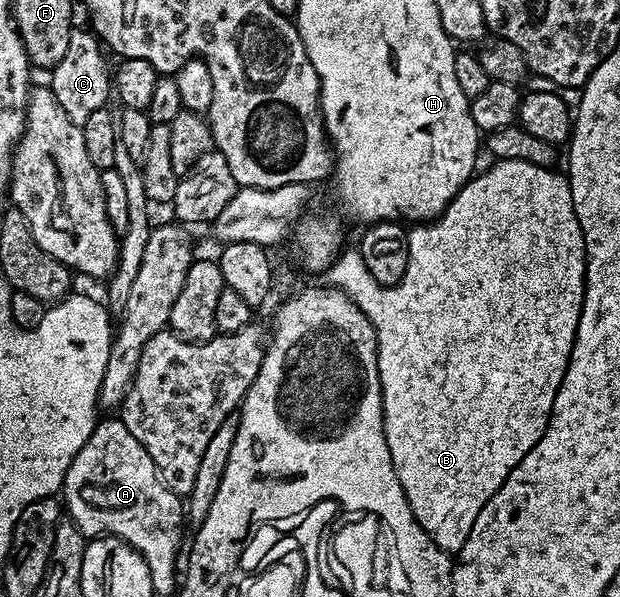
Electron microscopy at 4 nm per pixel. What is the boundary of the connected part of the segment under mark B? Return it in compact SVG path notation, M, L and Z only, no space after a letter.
M497 160L492 164L494 165L490 166L485 173L477 172L475 176L469 179L458 191L458 195L454 200L444 208L444 212L439 217L435 218L431 223L413 224L407 230L408 262L406 263L406 275L402 275L402 279L397 285L383 285L382 283L378 283L378 279L370 277L364 266L363 259L360 257L359 252L356 251L352 251L352 253L348 253L348 251L341 252L340 256L326 270L326 276L328 276L327 284L333 289L340 289L351 301L354 301L359 309L368 316L370 323L374 327L374 331L376 332L378 375L380 376L382 407L384 408L386 447L390 447L390 459L394 463L394 471L398 475L398 483L402 483L402 491L410 503L410 511L414 515L414 519L422 527L422 531L426 531L426 535L430 535L430 539L434 539L436 546L443 553L449 555L455 555L460 552L461 547L466 543L466 539L474 527L474 519L478 519L478 511L482 511L482 507L486 507L486 503L494 495L494 491L498 491L498 487L502 487L502 483L506 483L510 471L514 471L514 467L518 467L518 463L522 463L524 456L536 446L538 439L542 439L542 435L548 429L548 421L552 418L554 399L558 395L558 387L562 387L562 379L568 370L570 355L574 347L574 339L578 331L578 319L582 315L582 307L584 306L584 236L582 235L582 227L578 223L578 215L574 211L574 199L568 186L567 176L563 172L560 172L561 174L555 173L557 171L555 168L544 168L530 162Z

